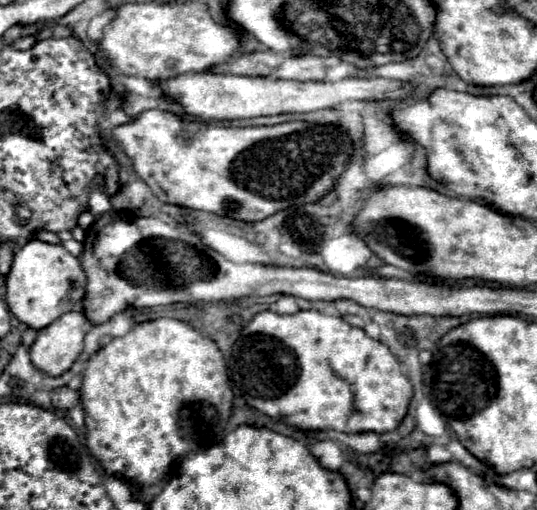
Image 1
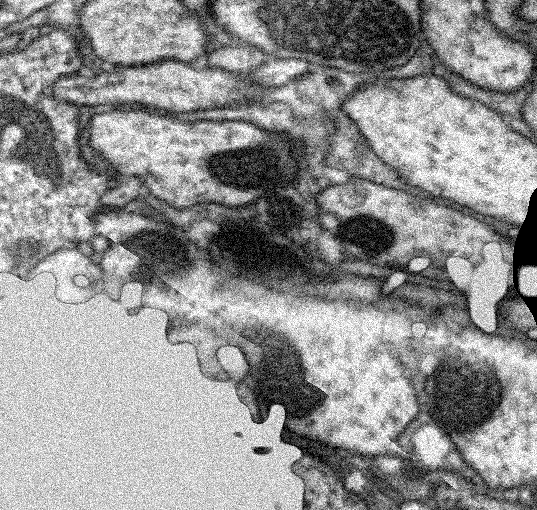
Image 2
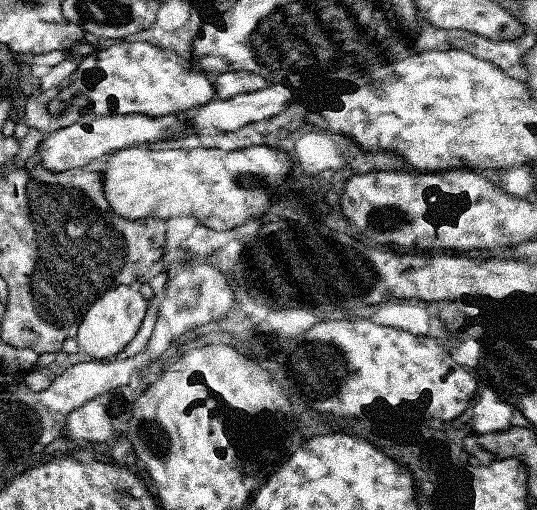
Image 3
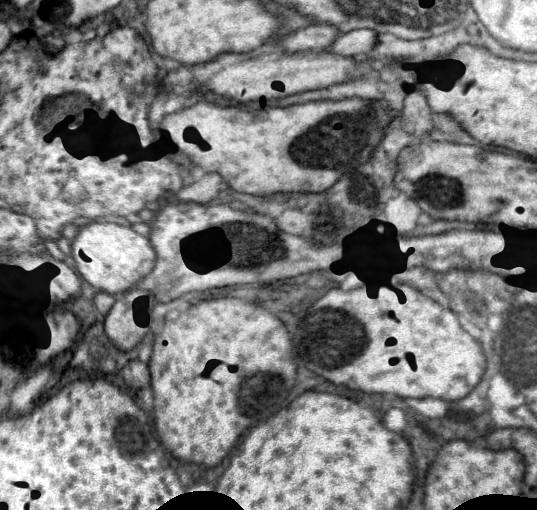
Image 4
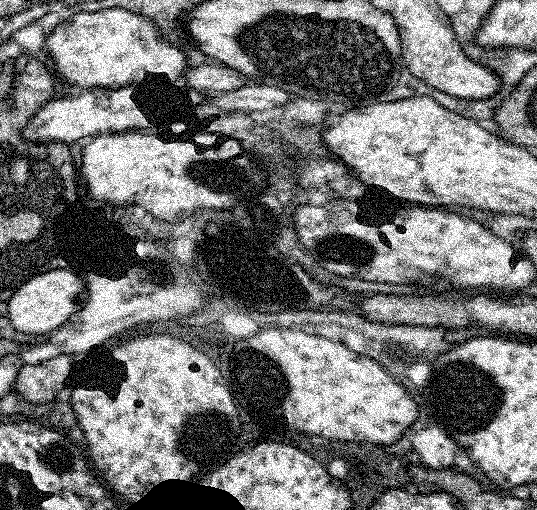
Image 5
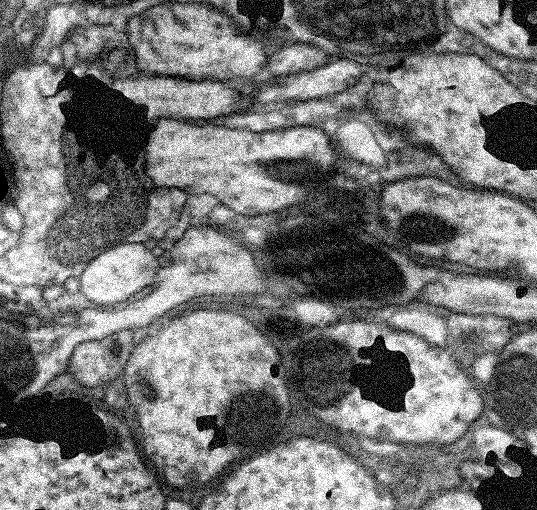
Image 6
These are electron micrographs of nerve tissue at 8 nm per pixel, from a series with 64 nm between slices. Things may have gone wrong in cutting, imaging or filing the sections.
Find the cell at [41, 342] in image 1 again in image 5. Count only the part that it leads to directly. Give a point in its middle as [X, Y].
[36, 384]

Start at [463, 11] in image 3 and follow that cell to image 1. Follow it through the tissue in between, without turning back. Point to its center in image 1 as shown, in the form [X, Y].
[487, 45]

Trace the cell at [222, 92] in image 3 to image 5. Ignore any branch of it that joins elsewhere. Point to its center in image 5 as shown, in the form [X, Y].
[210, 77]

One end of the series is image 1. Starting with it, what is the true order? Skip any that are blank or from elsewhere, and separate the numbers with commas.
1, 4, 2, 5, 6, 3

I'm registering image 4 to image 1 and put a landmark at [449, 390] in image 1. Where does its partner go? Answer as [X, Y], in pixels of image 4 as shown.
[522, 357]

